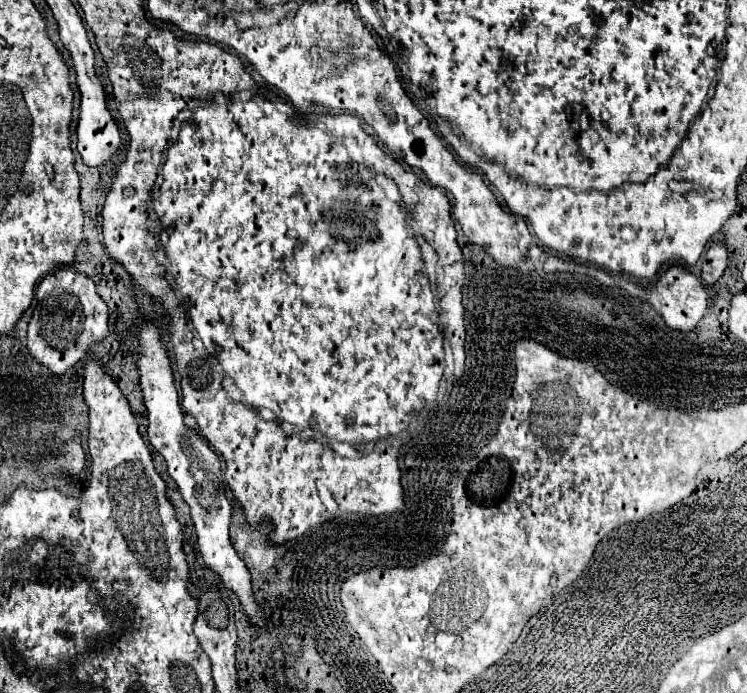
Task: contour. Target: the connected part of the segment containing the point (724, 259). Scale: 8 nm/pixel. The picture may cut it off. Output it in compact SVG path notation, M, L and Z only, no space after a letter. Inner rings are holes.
M714 242L706 256L704 256L704 264L702 264L702 280L708 286L714 286L718 282L718 278L724 274L728 266L728 254L726 254L726 244L724 242Z

